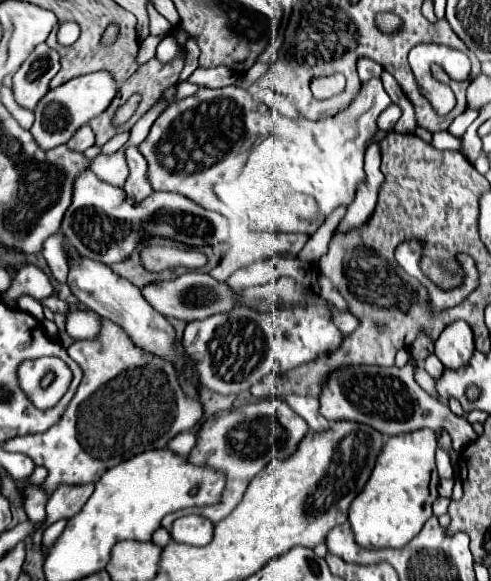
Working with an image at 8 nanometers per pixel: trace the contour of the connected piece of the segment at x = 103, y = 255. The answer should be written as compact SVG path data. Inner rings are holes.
M83 170L73 182L73 198L63 216L61 232L83 258L111 266L129 258L143 236L167 236L195 248L225 242L227 218L171 192L153 192L141 202L133 202L121 188L99 180L91 170Z

